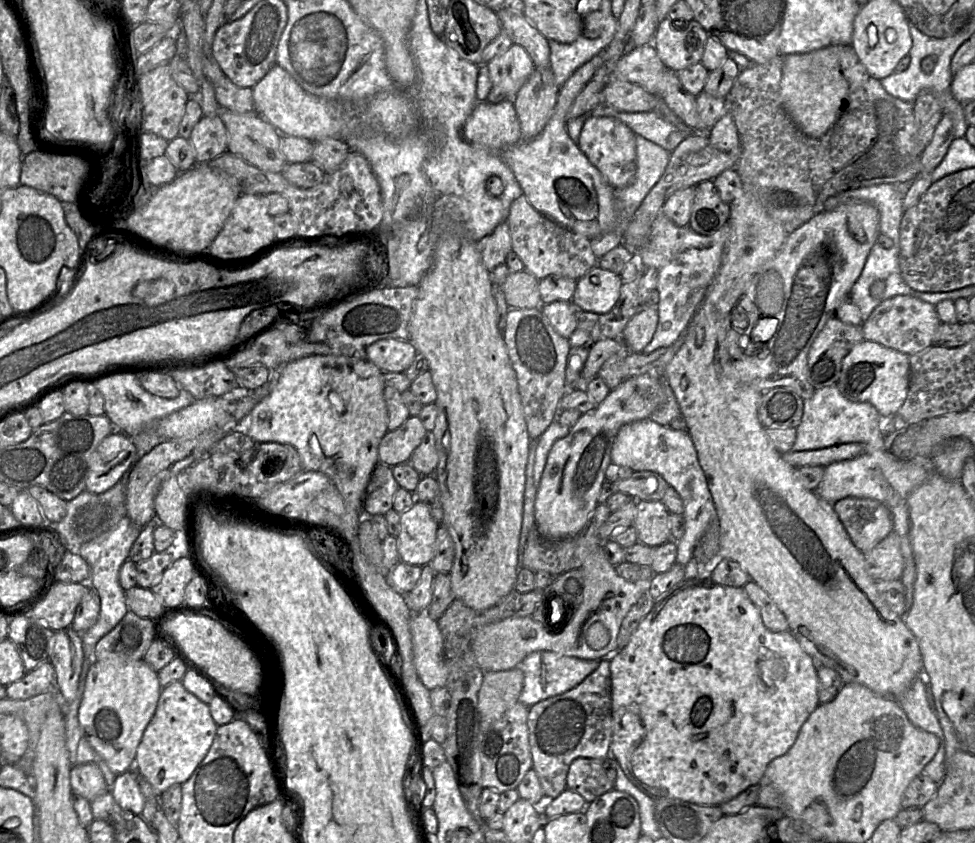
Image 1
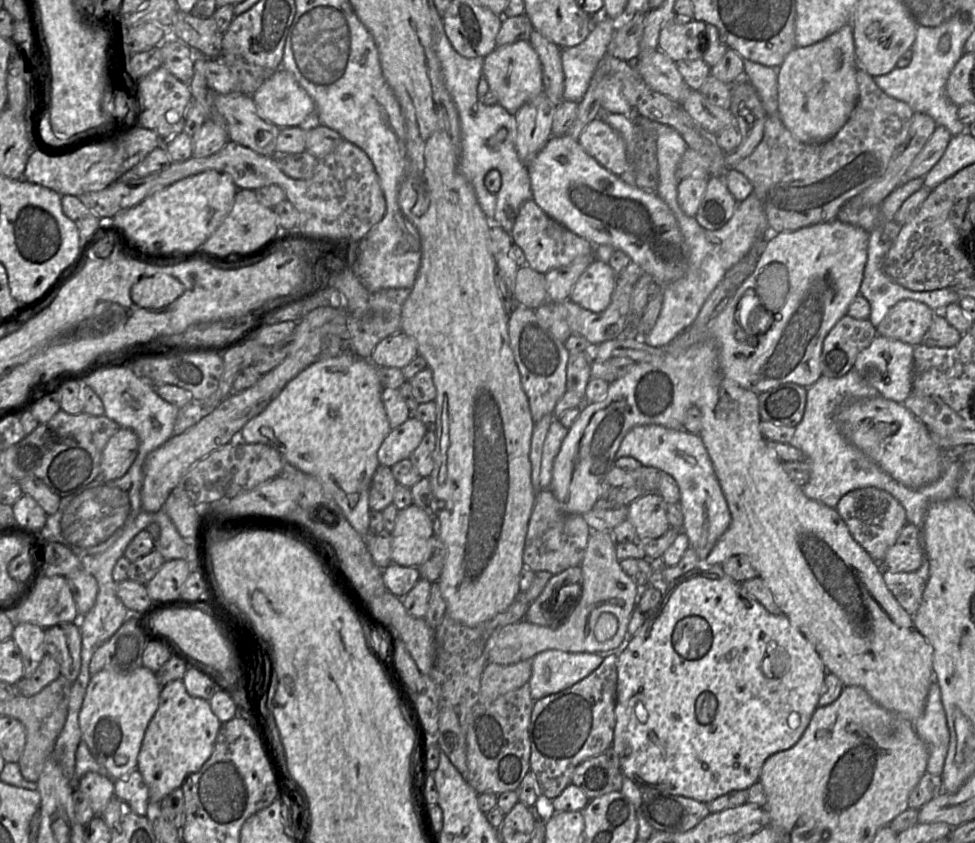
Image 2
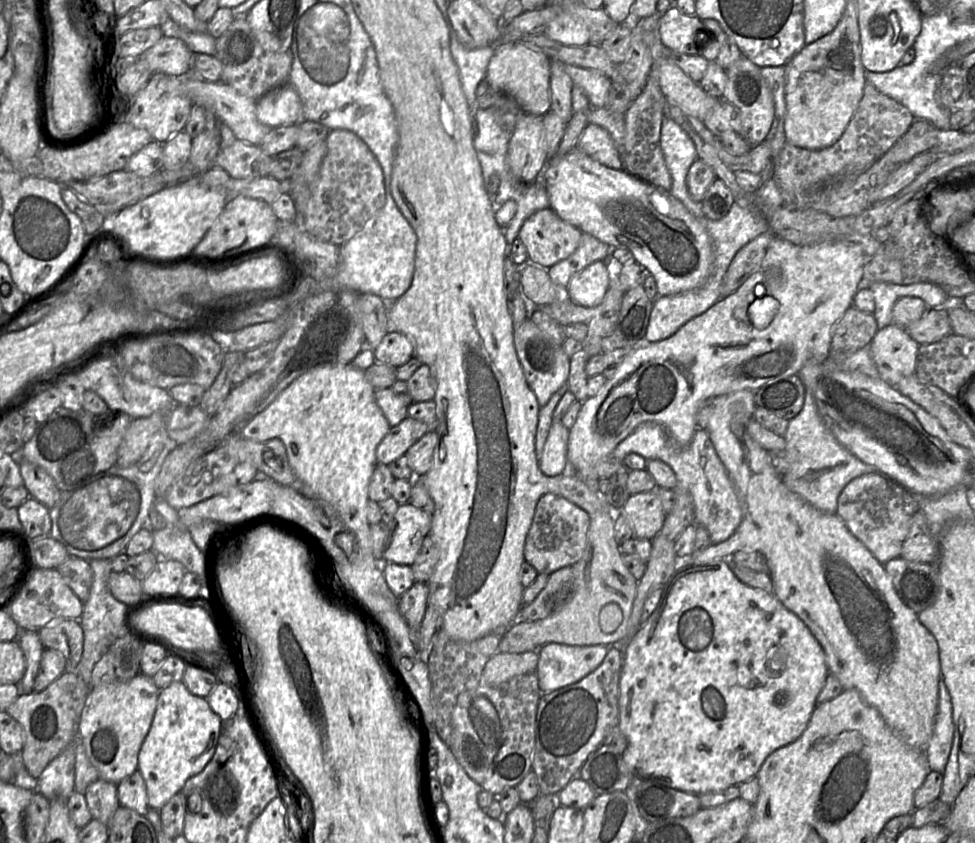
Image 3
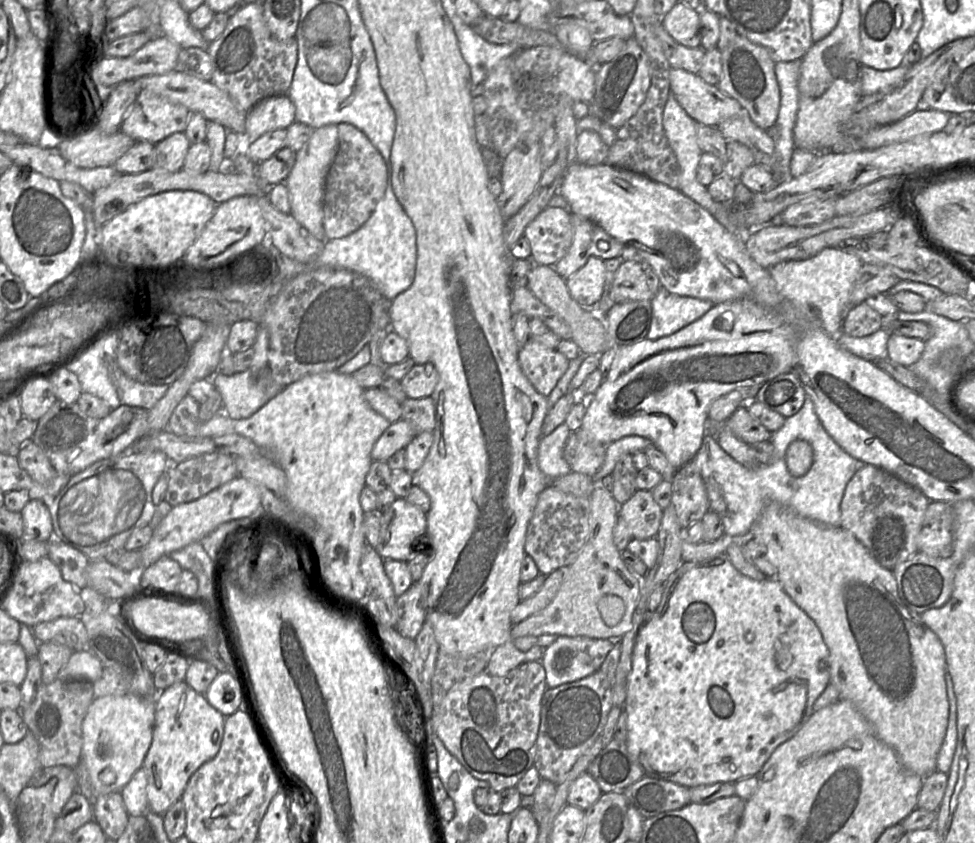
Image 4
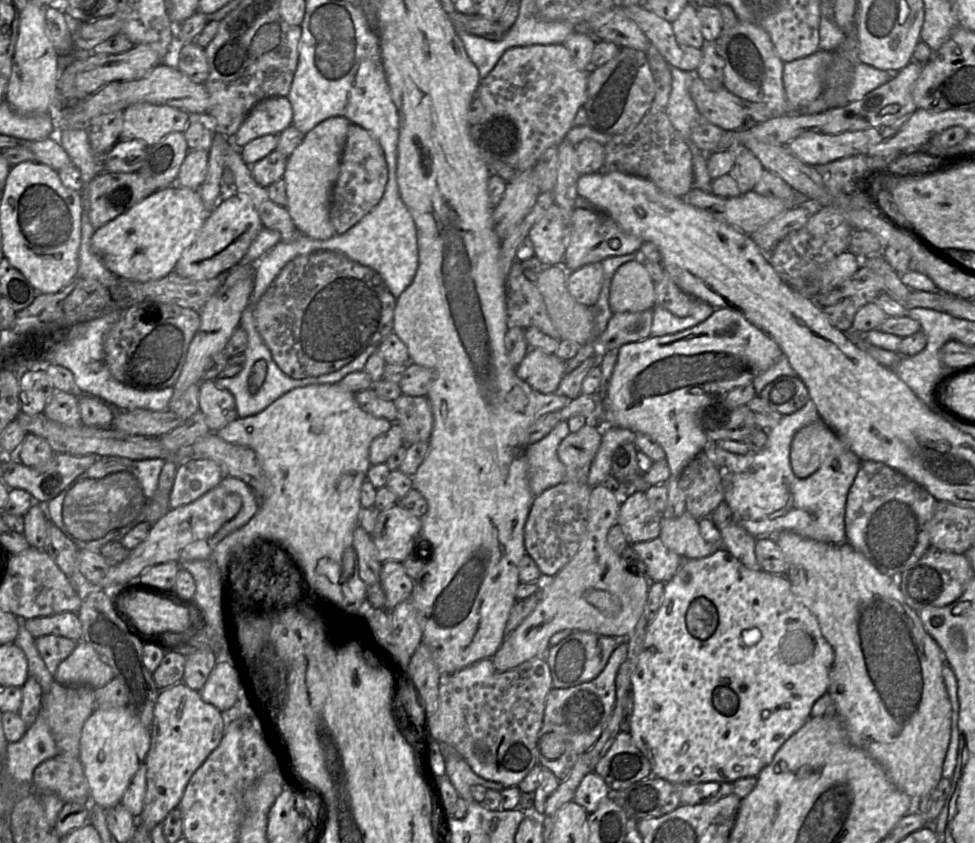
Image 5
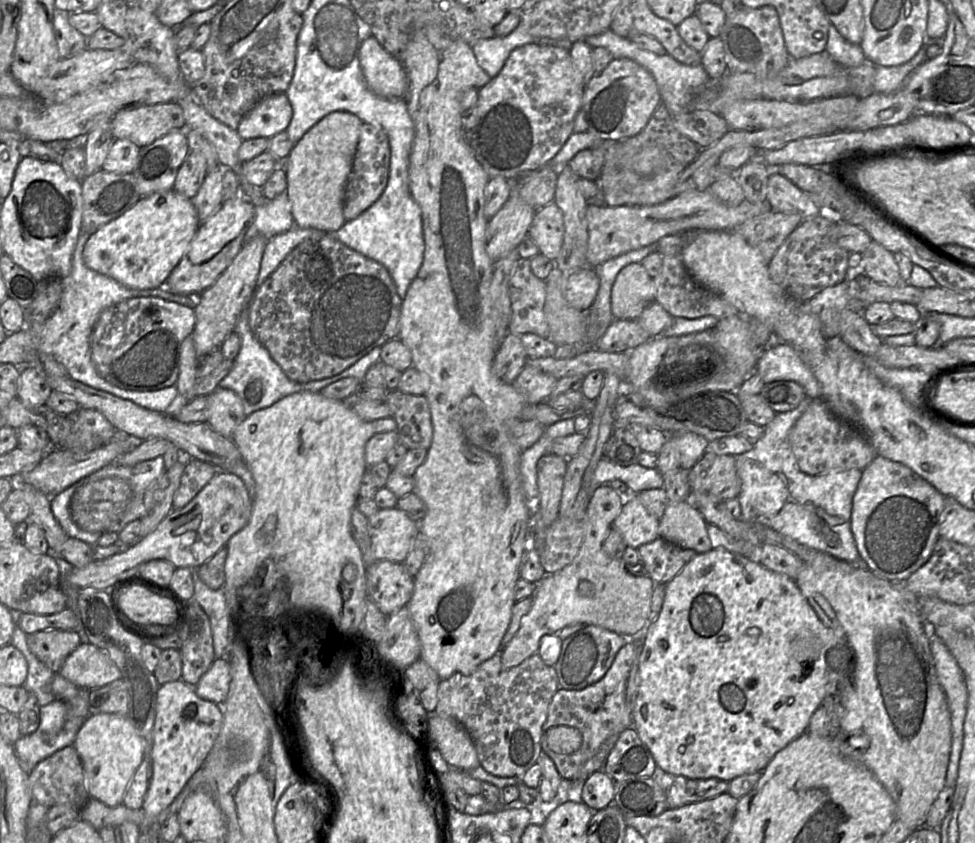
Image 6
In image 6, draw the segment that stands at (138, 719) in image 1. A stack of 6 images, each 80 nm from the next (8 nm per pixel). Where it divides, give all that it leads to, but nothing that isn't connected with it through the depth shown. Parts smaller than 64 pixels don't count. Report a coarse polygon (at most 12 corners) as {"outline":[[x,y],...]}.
{"outline":[[89,715],[74,748],[90,798],[123,804],[145,757],[126,715]]}

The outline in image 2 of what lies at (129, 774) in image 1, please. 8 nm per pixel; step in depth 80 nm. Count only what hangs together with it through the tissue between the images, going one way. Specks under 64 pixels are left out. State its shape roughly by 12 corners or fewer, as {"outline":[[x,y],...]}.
{"outline":[[137,769],[114,780],[114,796],[146,816],[149,789]]}

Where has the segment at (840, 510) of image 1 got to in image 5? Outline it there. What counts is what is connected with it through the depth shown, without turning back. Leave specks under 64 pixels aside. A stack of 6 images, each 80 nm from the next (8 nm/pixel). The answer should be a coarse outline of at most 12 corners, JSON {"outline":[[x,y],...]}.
{"outline":[[862,462],[848,543],[897,578],[931,547],[937,502],[891,467]]}

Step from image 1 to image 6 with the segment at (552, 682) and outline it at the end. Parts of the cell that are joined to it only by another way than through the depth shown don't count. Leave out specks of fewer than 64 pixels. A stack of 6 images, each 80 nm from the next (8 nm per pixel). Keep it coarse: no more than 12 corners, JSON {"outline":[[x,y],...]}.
{"outline":[[587,625],[563,640],[559,687],[598,682],[627,642]]}

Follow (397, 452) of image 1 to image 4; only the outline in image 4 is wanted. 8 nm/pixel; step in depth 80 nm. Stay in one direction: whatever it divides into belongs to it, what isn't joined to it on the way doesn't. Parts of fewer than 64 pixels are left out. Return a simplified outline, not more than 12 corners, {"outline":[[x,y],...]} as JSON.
{"outline":[[404,419],[390,423],[372,448],[387,461],[416,434]]}

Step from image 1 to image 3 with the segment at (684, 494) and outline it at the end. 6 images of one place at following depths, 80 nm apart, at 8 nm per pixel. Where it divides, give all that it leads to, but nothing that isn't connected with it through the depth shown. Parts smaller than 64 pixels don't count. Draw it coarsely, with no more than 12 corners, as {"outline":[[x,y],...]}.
{"outline":[[642,424],[610,457],[659,459],[691,494],[711,544],[742,521],[734,484],[709,434],[677,446]]}

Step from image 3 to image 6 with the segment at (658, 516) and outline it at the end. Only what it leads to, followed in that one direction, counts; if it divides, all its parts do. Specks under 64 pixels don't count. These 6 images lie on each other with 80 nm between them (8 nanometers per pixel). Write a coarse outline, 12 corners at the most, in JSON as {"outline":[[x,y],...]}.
{"outline":[[638,496],[628,497],[613,522],[627,546],[659,537],[660,519]]}

